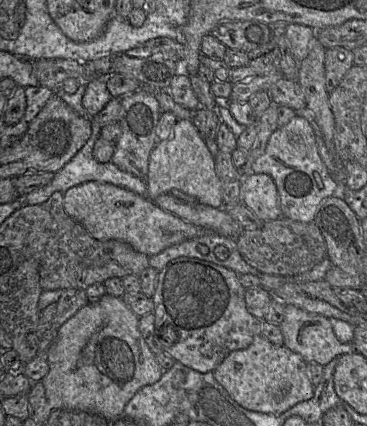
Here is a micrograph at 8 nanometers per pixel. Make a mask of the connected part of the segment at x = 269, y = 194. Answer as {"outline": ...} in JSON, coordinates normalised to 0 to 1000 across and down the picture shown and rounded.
{"outline":[[[684,408],[657,432],[657,469],[708,516],[771,509],[747,423],[728,408]]]}

